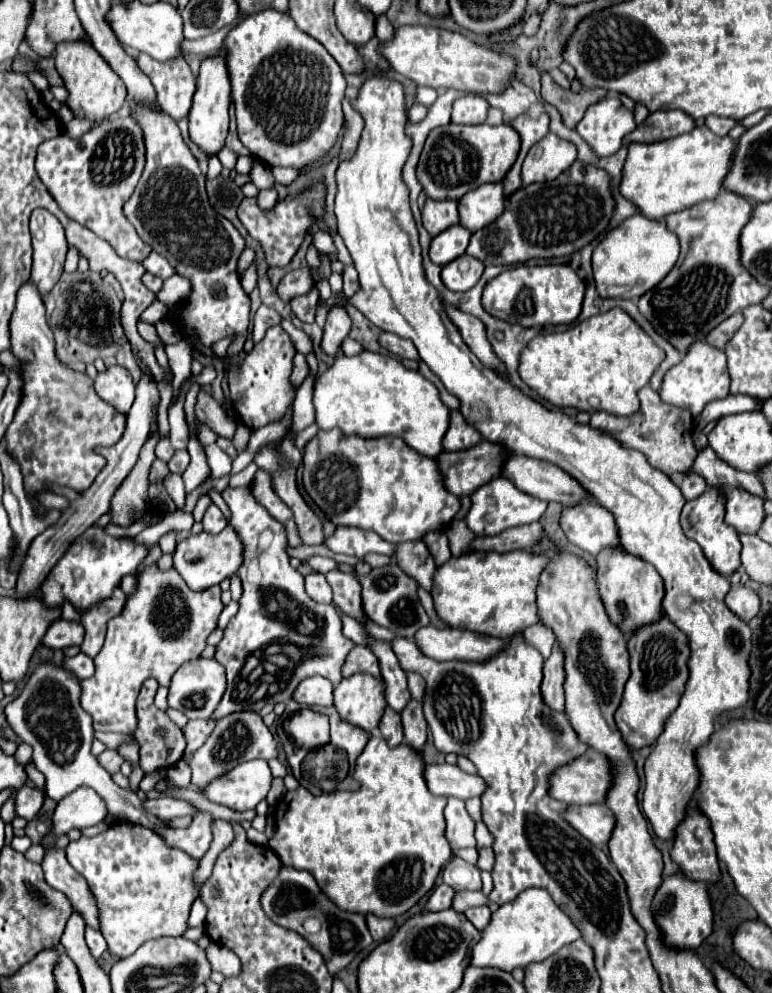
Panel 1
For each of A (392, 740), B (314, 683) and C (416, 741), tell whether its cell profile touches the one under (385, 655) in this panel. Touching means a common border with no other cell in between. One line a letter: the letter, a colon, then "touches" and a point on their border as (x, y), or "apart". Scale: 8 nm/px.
A: touches (393, 710)
B: apart
C: touches (406, 706)

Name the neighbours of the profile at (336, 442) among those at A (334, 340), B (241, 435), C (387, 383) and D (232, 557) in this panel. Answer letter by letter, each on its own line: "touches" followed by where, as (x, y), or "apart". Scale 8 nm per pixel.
A: apart
B: apart
C: touches (380, 436)
D: apart

